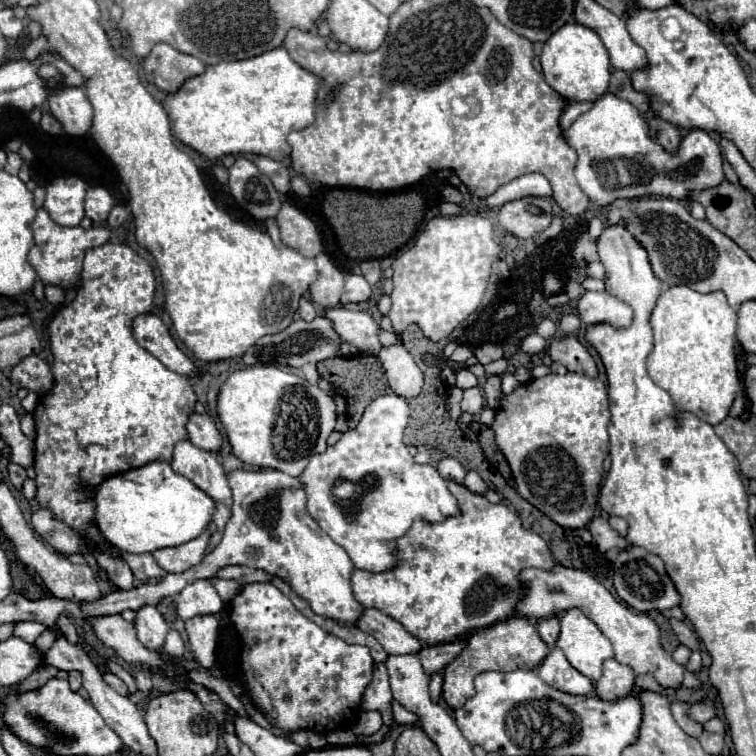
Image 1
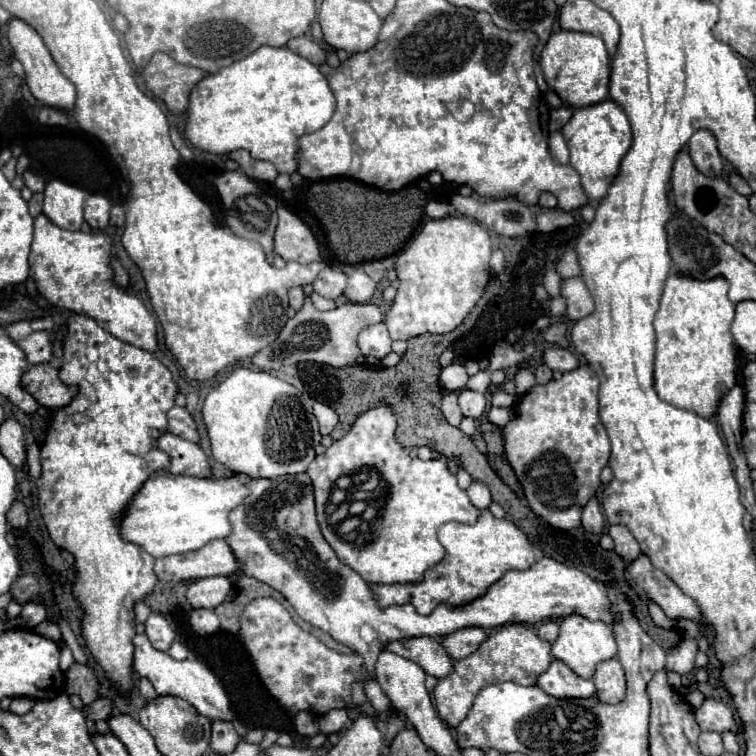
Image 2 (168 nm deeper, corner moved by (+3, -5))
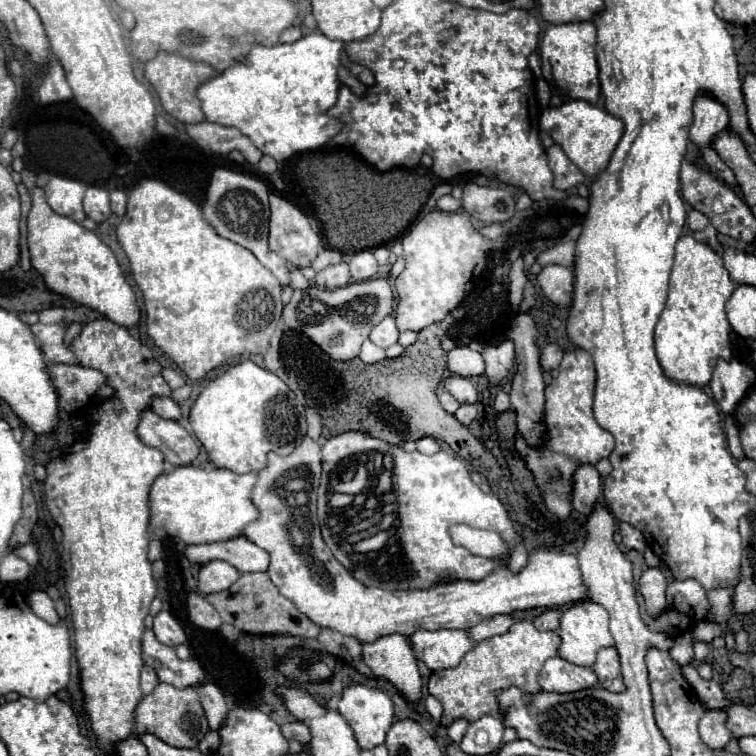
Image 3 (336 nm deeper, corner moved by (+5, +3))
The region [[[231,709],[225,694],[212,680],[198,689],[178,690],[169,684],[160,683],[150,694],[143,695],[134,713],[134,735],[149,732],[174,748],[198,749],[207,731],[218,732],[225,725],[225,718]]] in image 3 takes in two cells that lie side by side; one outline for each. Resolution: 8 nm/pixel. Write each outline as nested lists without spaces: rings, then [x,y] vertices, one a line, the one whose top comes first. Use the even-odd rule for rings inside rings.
[[[208,680],[197,689],[200,703],[208,720],[210,731],[218,732],[225,725],[225,718],[231,709],[225,694],[212,680]]]
[[[160,683],[150,694],[143,695],[137,704],[133,723],[134,735],[149,732],[174,748],[198,749],[199,742],[210,731],[197,689],[178,690],[165,683]]]

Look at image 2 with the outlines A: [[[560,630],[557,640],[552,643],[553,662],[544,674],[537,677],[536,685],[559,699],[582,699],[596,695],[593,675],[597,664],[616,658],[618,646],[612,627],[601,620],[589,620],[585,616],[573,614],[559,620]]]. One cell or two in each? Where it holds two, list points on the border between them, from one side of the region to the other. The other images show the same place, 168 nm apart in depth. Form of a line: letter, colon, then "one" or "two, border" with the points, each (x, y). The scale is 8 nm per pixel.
A: two, border (554, 659), (560, 659), (582, 677), (591, 679)

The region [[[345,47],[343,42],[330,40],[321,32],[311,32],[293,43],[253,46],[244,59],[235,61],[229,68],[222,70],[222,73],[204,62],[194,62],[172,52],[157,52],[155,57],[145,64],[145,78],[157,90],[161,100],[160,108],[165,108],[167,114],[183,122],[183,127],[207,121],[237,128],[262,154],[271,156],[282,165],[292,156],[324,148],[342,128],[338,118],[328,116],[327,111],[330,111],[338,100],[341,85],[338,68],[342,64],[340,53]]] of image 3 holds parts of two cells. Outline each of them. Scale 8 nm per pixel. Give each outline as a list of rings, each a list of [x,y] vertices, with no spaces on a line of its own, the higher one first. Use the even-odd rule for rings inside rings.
[[[311,32],[293,43],[253,46],[244,59],[235,61],[222,73],[209,78],[197,88],[196,96],[201,103],[205,121],[237,128],[262,154],[271,156],[280,165],[292,156],[324,148],[342,128],[338,118],[328,116],[327,111],[338,100],[341,85],[338,68],[342,64],[340,53],[345,47],[343,42],[330,40],[321,32]]]
[[[157,52],[155,57],[145,64],[145,78],[157,90],[159,100],[161,100],[160,108],[165,108],[167,114],[171,114],[173,118],[183,122],[183,127],[205,121],[203,111],[201,111],[201,103],[196,96],[196,90],[200,84],[218,74],[219,71],[209,66],[209,64],[194,62],[194,60],[189,60],[189,58],[172,52]]]

